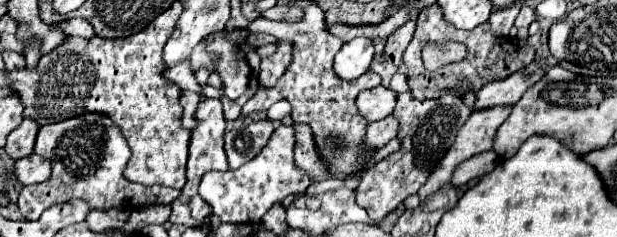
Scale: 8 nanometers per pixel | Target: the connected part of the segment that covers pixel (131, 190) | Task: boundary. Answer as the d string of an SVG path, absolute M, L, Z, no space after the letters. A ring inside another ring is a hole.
M82 113L78 117L40 127L34 153L50 161L52 175L50 179L26 185L20 191L18 207L26 219L38 219L44 209L70 199L82 199L90 203L90 209L128 209L154 203L170 203L180 195L180 191L168 187L146 187L138 183L128 183L128 179L124 177L124 169L130 159L130 145L108 115ZM94 167L104 167L104 175L94 175Z

